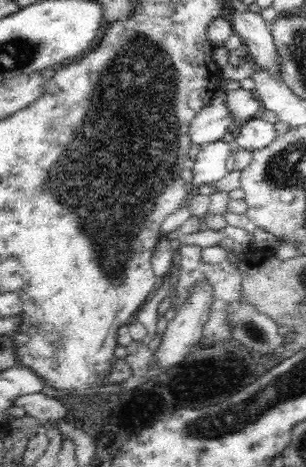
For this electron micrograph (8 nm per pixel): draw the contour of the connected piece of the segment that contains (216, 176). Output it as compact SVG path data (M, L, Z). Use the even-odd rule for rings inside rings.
M220 139L211 144L200 145L199 148L200 152L195 156L192 169L192 186L215 184L229 173L226 169L226 162L228 162L228 157L233 154L230 144Z

